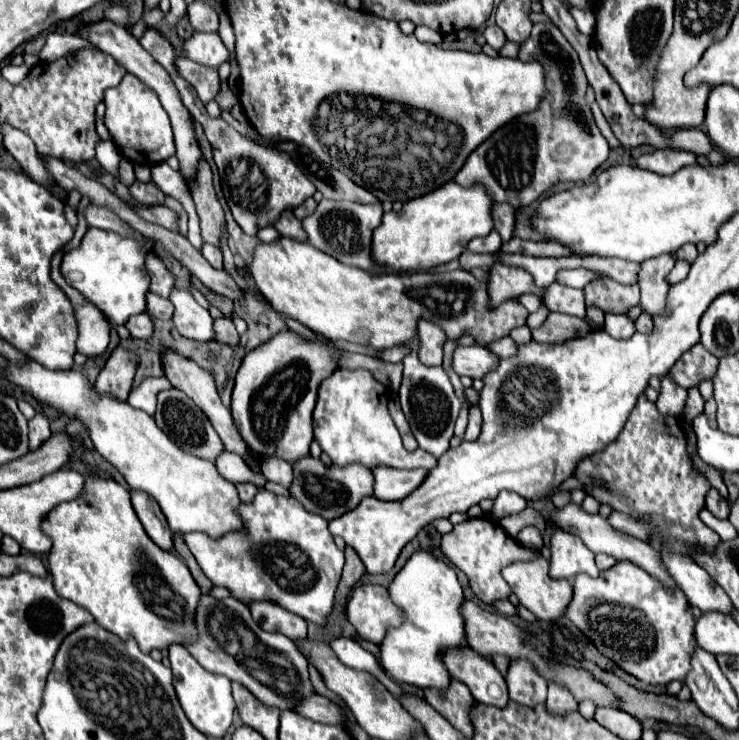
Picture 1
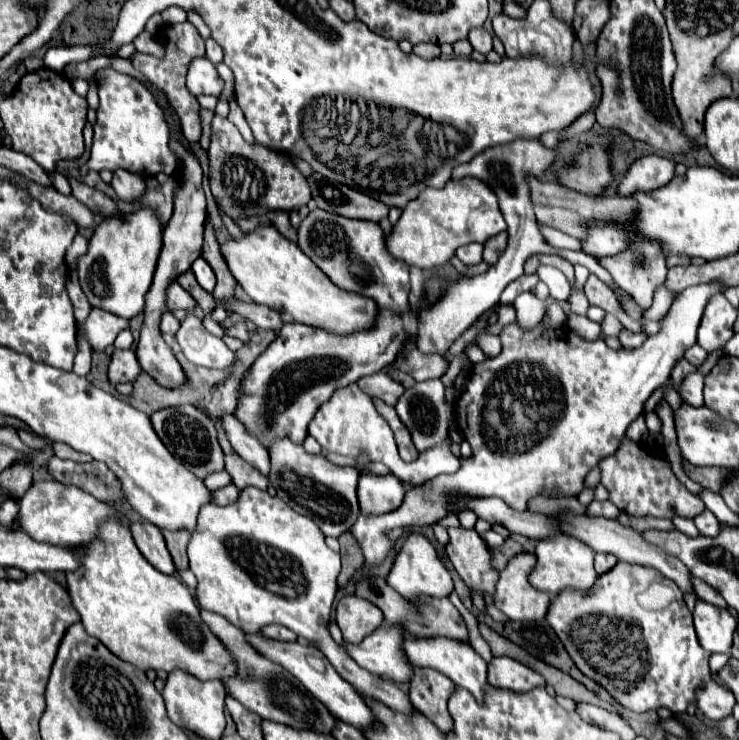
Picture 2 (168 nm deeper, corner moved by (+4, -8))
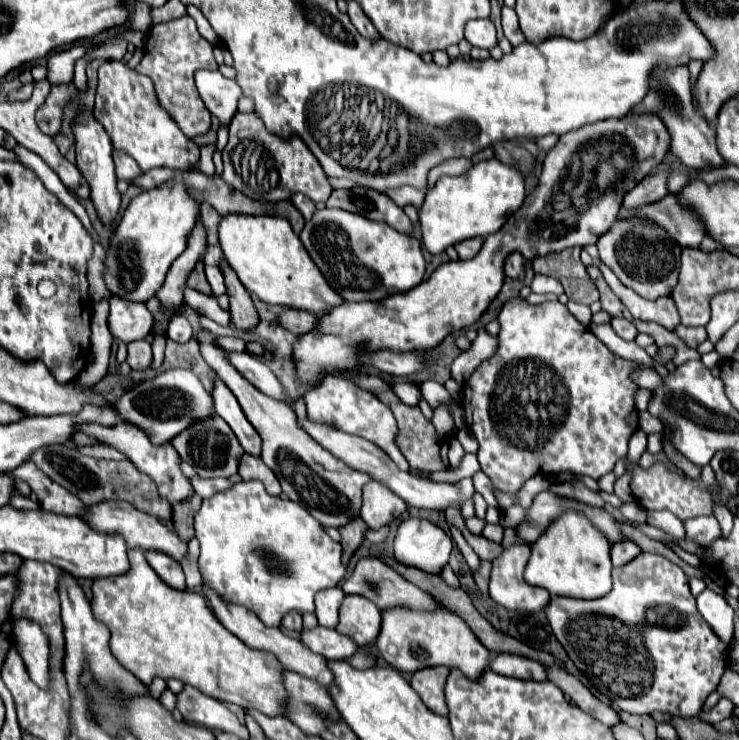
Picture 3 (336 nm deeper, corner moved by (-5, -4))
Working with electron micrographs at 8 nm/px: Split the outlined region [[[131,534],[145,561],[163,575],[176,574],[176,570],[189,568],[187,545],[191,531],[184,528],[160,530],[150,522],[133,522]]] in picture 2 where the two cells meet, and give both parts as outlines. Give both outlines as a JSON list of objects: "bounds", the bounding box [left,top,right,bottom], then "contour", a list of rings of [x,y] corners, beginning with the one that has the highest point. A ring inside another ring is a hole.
[{"bounds":[131,522,177,575],"contour":[[[133,522],[131,534],[145,561],[148,561],[154,569],[163,575],[176,574],[177,569],[169,555],[168,548],[166,548],[164,536],[158,527],[152,526],[150,522]]]},{"bounds":[161,528,191,569],"contour":[[[177,528],[177,530],[172,531],[163,529],[161,532],[176,569],[189,568],[187,545],[191,539],[191,531],[187,531],[184,528]]]}]

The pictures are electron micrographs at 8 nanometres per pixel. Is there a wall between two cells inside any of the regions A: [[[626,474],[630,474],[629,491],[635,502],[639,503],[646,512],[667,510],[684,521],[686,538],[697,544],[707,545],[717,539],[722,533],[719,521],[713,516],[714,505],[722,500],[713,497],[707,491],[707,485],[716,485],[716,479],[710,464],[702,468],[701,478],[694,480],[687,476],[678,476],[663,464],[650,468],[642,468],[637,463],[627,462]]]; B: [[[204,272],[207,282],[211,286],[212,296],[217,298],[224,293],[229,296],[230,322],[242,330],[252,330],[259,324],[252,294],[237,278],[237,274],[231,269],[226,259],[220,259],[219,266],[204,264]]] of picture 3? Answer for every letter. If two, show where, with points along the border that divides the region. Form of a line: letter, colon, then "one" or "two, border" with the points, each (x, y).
A: two, border (712, 514), (689, 517), (684, 522)
B: two, border (219, 266), (223, 279), (226, 292)

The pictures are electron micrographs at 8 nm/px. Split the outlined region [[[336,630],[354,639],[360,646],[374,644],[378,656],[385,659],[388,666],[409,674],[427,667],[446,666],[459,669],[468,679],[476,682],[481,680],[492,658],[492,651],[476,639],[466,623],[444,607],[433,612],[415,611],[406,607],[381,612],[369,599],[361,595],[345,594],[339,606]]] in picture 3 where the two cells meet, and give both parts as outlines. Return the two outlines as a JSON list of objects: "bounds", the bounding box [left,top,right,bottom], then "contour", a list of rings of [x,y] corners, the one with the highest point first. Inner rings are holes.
[{"bounds":[336,594,382,646],"contour":[[[345,594],[338,610],[336,630],[360,646],[374,644],[381,630],[382,612],[361,595]]]},{"bounds":[374,607,492,682],"contour":[[[406,607],[382,611],[381,630],[374,645],[378,656],[399,672],[413,674],[427,667],[446,666],[459,669],[475,682],[481,680],[492,658],[492,651],[476,639],[466,623],[444,607],[433,612],[415,611]]]}]

